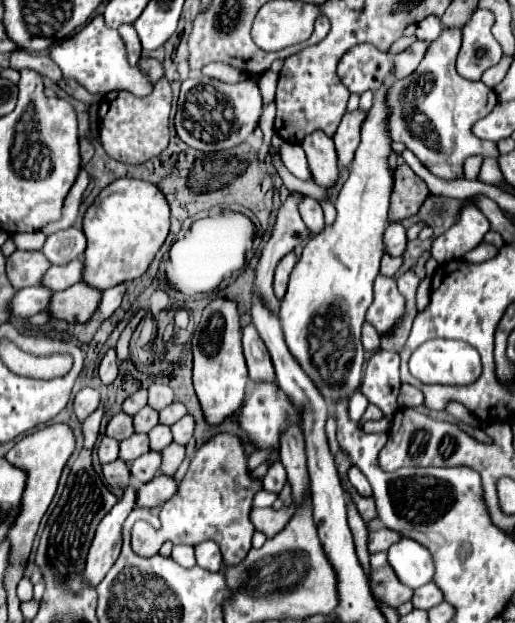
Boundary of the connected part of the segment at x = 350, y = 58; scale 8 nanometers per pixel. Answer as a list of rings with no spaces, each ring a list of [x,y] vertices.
[[[373,45],[351,47],[337,65],[337,75],[349,93],[363,95],[377,89],[391,69],[391,57]]]

